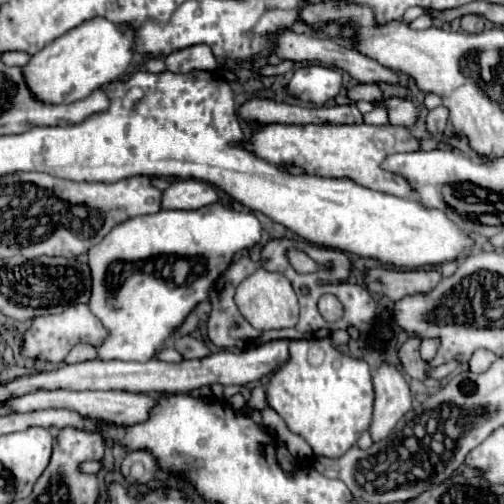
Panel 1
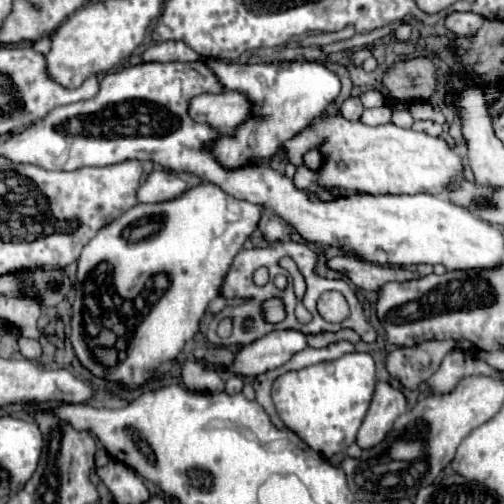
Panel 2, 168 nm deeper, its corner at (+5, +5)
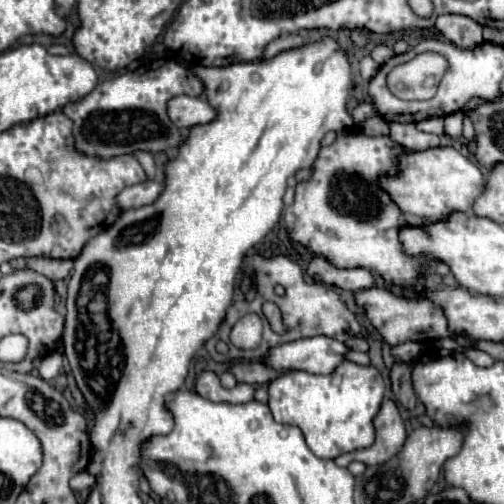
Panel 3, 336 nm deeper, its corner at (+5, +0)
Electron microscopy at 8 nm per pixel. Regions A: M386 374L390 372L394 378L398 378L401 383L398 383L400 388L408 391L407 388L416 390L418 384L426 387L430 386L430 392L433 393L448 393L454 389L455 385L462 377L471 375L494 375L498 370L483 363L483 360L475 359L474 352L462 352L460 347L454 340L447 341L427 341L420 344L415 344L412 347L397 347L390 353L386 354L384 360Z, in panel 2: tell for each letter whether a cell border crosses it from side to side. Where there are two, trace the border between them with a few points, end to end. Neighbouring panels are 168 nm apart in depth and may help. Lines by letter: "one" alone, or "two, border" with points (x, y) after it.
A: two, border (456, 346), (443, 358), (439, 367), (426, 380), (425, 384)

